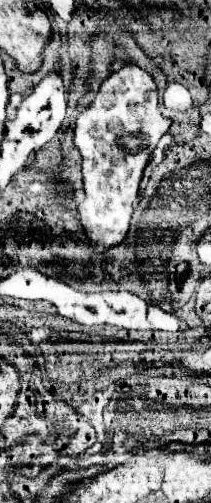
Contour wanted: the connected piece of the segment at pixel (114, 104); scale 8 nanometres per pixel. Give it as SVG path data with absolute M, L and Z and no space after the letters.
M124 65L104 79L94 103L80 113L74 129L74 143L82 153L84 201L78 205L78 221L84 239L104 253L126 239L132 209L138 201L142 171L160 137L170 129L170 119L162 117L154 79L136 65Z

